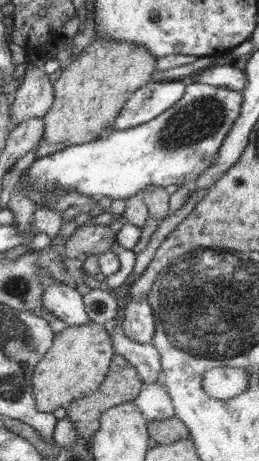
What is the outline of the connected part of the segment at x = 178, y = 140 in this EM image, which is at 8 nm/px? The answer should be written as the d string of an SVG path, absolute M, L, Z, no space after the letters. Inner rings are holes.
M193 82L186 85L182 98L155 119L130 127L126 131L110 131L90 142L68 145L62 151L36 158L33 164L23 171L33 189L48 194L52 190L76 190L88 197L108 196L112 199L124 199L142 193L148 186L182 186L194 183L198 174L212 166L213 157L220 150L228 130L241 113L242 94L227 87L214 87Z

